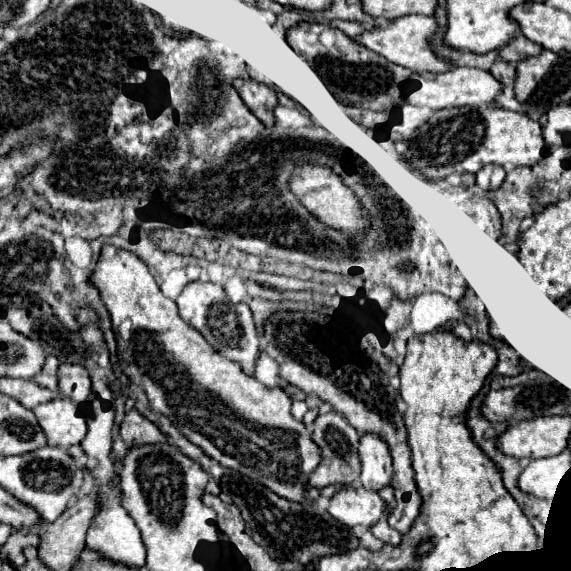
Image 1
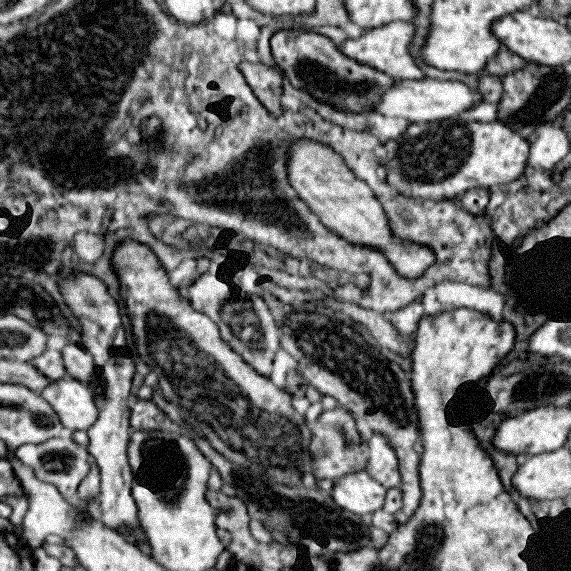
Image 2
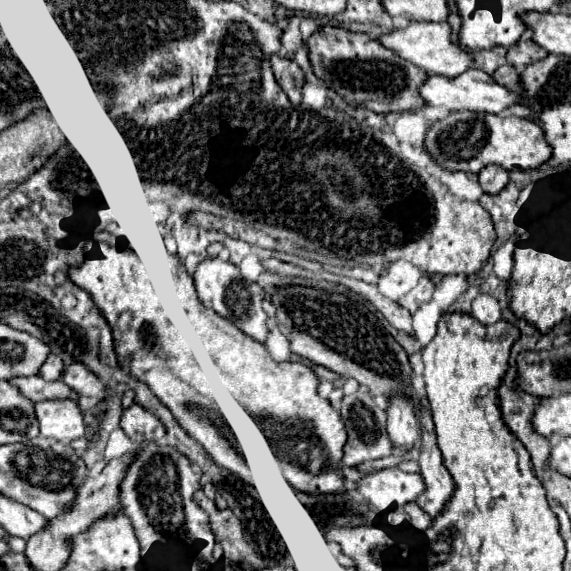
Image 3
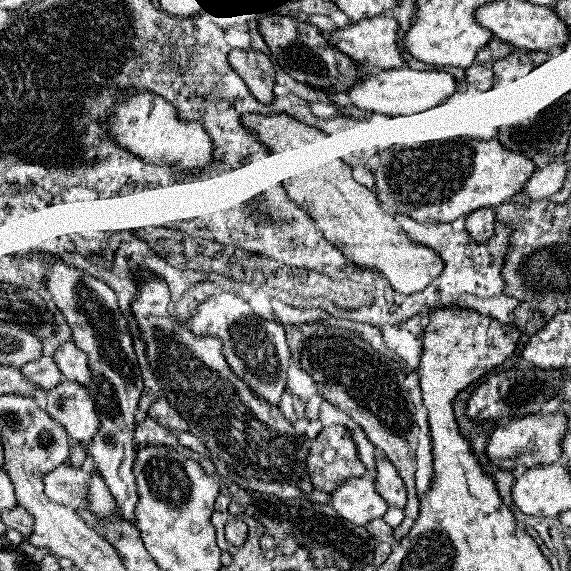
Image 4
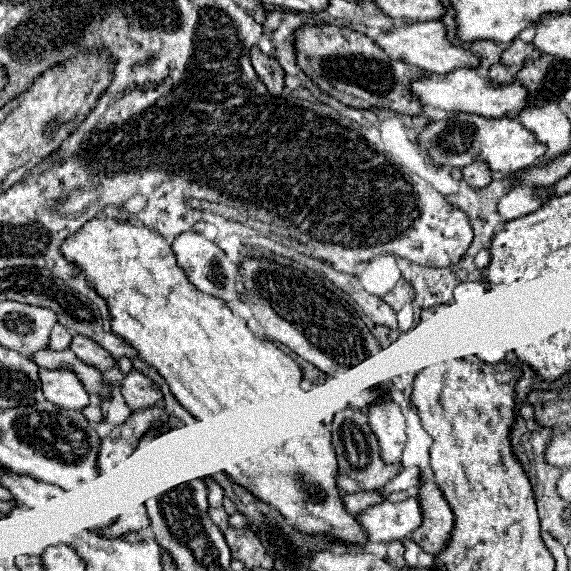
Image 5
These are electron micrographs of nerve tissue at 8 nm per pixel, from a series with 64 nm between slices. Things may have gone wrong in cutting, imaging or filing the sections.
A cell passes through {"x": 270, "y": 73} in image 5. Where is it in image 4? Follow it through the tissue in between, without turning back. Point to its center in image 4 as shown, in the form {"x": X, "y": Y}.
{"x": 258, "y": 72}

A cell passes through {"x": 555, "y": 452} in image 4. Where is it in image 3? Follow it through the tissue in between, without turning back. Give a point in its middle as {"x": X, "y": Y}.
{"x": 570, "y": 416}

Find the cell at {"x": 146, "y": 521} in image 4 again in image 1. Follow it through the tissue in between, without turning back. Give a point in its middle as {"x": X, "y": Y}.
{"x": 164, "y": 487}

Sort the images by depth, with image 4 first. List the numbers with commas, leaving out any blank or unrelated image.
4, 2, 1, 3, 5

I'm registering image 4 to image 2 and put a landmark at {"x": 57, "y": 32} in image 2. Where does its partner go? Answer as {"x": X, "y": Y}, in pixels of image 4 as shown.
{"x": 53, "y": 20}

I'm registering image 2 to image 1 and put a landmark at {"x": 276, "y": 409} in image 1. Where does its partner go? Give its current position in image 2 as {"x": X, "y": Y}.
{"x": 283, "y": 400}

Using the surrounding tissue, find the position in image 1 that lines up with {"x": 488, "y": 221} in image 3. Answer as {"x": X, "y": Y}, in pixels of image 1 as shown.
{"x": 488, "y": 213}

